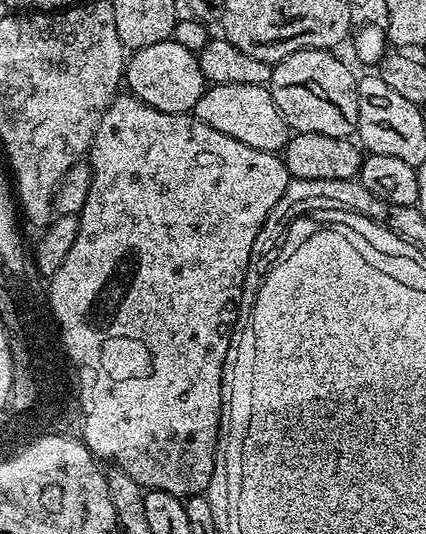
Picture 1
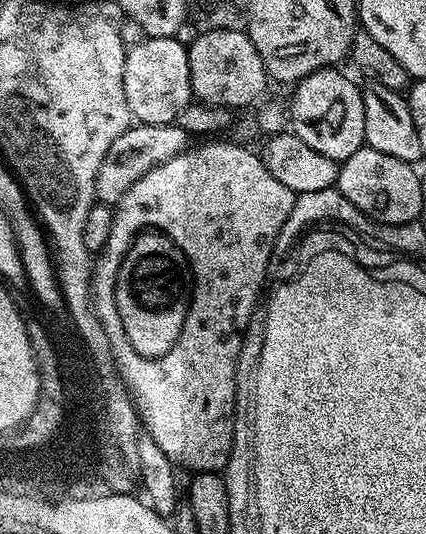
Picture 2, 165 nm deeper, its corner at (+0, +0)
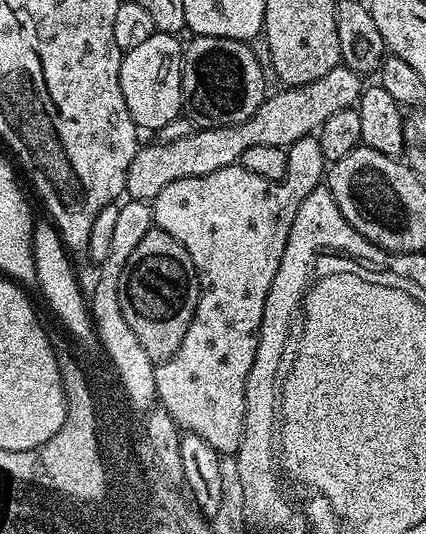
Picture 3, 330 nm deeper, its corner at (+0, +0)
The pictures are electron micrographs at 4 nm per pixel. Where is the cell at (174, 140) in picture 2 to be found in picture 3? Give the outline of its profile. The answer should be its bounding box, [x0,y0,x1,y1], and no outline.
[124,66,362,199]

